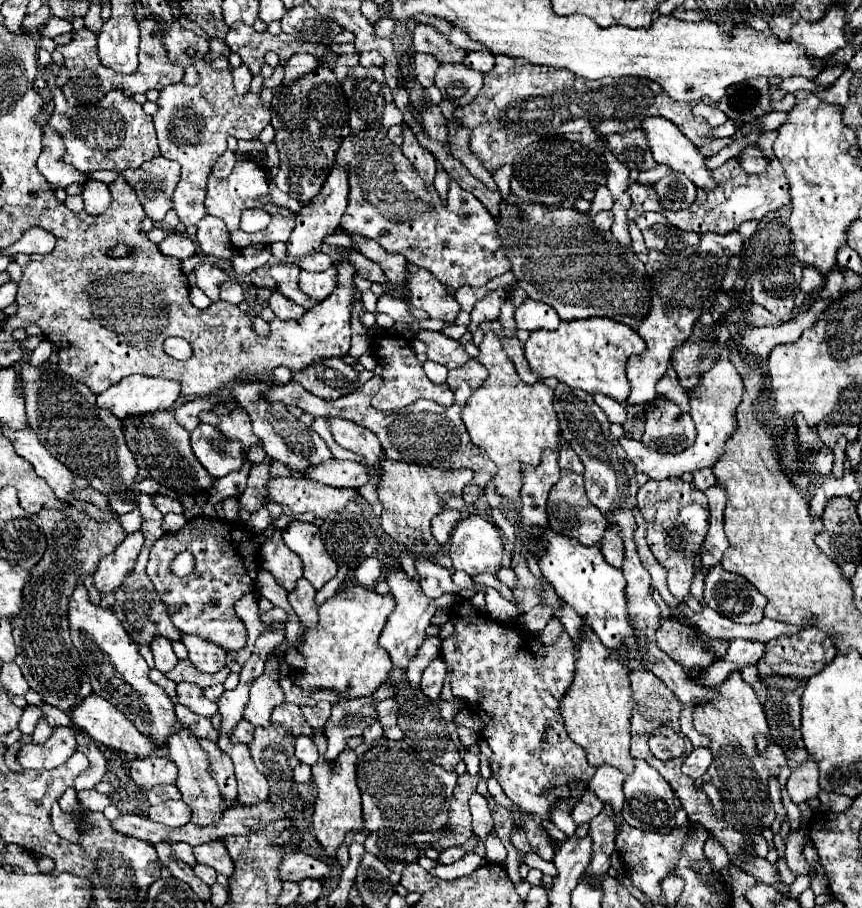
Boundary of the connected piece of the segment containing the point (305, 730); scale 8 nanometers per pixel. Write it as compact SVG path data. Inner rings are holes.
M282 703L276 711L272 711L272 721L284 725L292 735L312 735L312 727L306 723L302 711L294 703Z

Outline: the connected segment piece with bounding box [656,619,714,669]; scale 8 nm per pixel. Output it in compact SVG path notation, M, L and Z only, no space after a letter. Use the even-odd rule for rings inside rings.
M666 619L658 633L656 633L658 647L668 653L676 663L680 663L684 669L710 665L712 653L708 653L702 645L702 641L694 635L694 631L686 625L680 625L676 619Z

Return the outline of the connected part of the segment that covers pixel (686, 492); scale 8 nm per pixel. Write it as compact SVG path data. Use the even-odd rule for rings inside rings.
M670 477L662 481L648 479L648 483L638 489L638 509L648 523L646 541L658 563L668 569L668 589L680 603L684 603L690 595L694 557L700 553L710 525L708 499L692 483L684 483L680 477Z

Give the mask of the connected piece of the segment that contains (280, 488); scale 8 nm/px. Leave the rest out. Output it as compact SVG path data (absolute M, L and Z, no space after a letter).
M308 477L272 479L266 495L266 503L276 501L280 505L288 505L294 515L312 511L320 519L326 519L330 511L340 511L350 499L360 499L358 489L336 489L320 485Z

